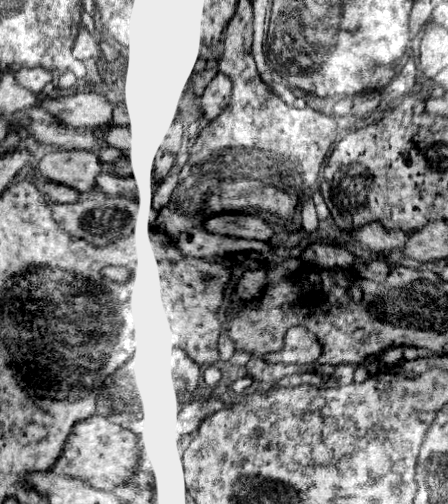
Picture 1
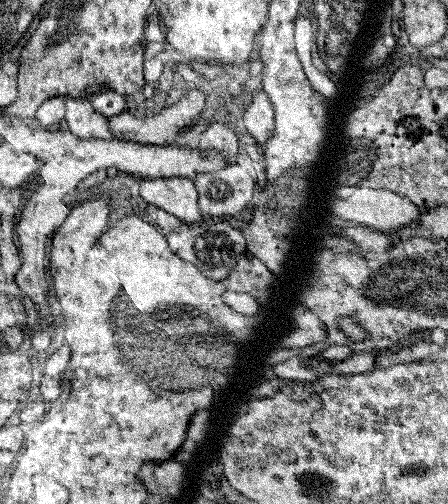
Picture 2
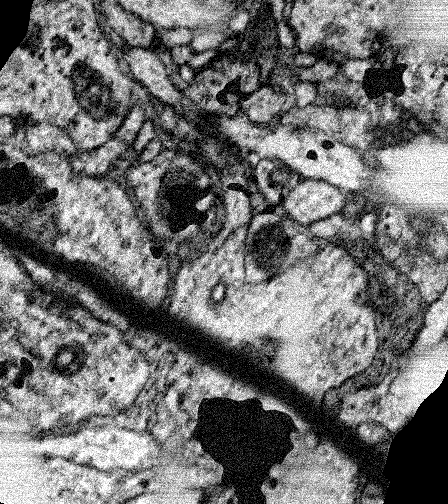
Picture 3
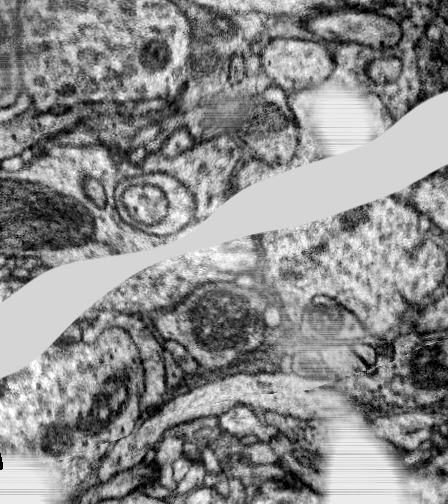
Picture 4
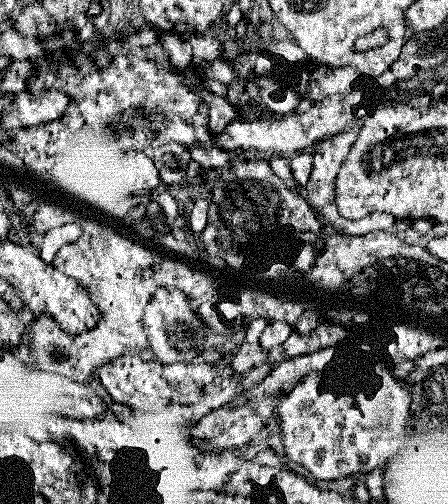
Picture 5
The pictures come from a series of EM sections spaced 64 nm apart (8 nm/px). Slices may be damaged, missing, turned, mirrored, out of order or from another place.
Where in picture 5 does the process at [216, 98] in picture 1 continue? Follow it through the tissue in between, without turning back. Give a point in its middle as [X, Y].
[220, 113]

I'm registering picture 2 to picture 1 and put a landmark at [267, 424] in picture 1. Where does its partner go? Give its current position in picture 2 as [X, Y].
[303, 410]

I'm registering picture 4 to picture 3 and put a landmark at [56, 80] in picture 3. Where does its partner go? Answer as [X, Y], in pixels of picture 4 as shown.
[82, 399]

